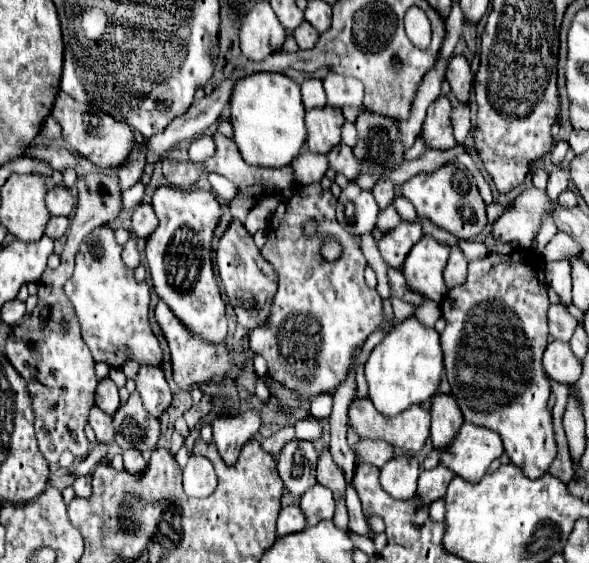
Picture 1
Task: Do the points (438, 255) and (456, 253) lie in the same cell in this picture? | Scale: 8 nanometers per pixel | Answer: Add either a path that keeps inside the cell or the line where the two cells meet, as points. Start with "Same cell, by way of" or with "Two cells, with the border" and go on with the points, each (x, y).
Two cells, with the border (449, 289), (446, 286), (446, 283), (444, 282), (443, 273), (449, 262), (450, 248)

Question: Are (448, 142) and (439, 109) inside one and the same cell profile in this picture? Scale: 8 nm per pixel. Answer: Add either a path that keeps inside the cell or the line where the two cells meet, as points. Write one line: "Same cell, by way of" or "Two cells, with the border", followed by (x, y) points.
Same cell, by way of (435, 128)

